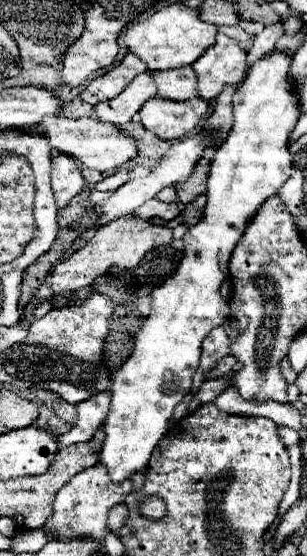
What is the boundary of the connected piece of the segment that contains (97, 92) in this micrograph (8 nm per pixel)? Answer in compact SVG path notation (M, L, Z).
M128 53L120 65L116 65L112 71L92 79L86 89L82 91L82 101L90 103L90 105L96 105L100 101L106 101L106 99L112 99L116 95L120 95L120 91L124 91L124 87L140 73L146 71L146 65L136 59L136 55Z

